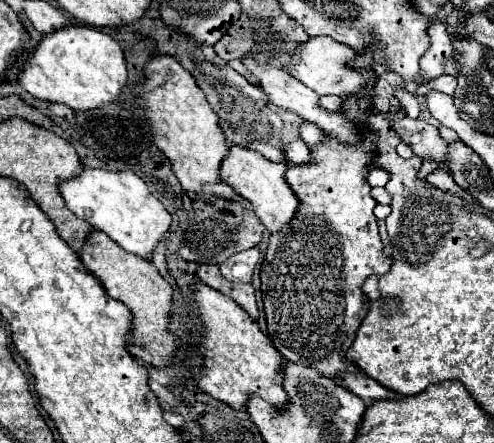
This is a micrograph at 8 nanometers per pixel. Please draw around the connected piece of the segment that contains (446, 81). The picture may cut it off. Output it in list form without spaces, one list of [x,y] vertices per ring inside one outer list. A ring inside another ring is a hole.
[[[443,74],[441,77],[438,77],[427,84],[420,85],[417,90],[417,95],[425,96],[428,92],[435,90],[452,96],[455,93],[456,87],[457,80],[450,75]]]

